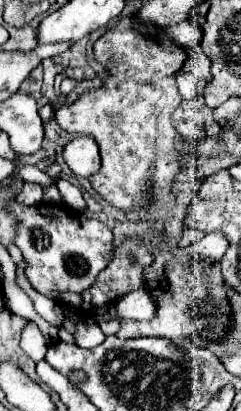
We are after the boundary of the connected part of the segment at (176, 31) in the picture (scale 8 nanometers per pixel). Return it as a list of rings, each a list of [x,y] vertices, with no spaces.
[[[178,23],[178,25],[172,25],[170,29],[168,29],[168,33],[172,35],[172,39],[180,45],[180,47],[186,47],[186,49],[190,49],[190,47],[194,47],[196,43],[200,43],[200,39],[202,39],[202,31],[200,31],[200,27],[198,25],[190,25],[190,23]]]

